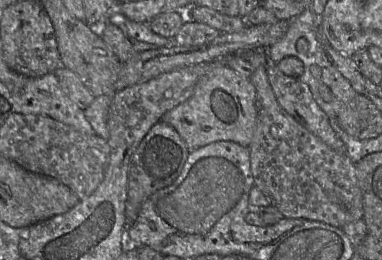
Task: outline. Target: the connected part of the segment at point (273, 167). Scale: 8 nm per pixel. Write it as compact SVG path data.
M256 48L254 50L251 50L250 52L243 53L243 55L246 57L247 61L255 68L253 74L250 77L250 80L256 90L257 118L254 127L253 137L249 145L251 173L254 179L254 186L257 187L271 201L271 205L275 206L282 213L284 218L291 218L291 219L302 218L311 221L318 221L342 229L348 223L363 219L364 216L363 195L358 185L355 163L353 163L350 160L350 158L346 153L340 153L328 147L318 137L313 135L304 126L298 123L279 105L268 80L268 73L267 73L268 48Z

